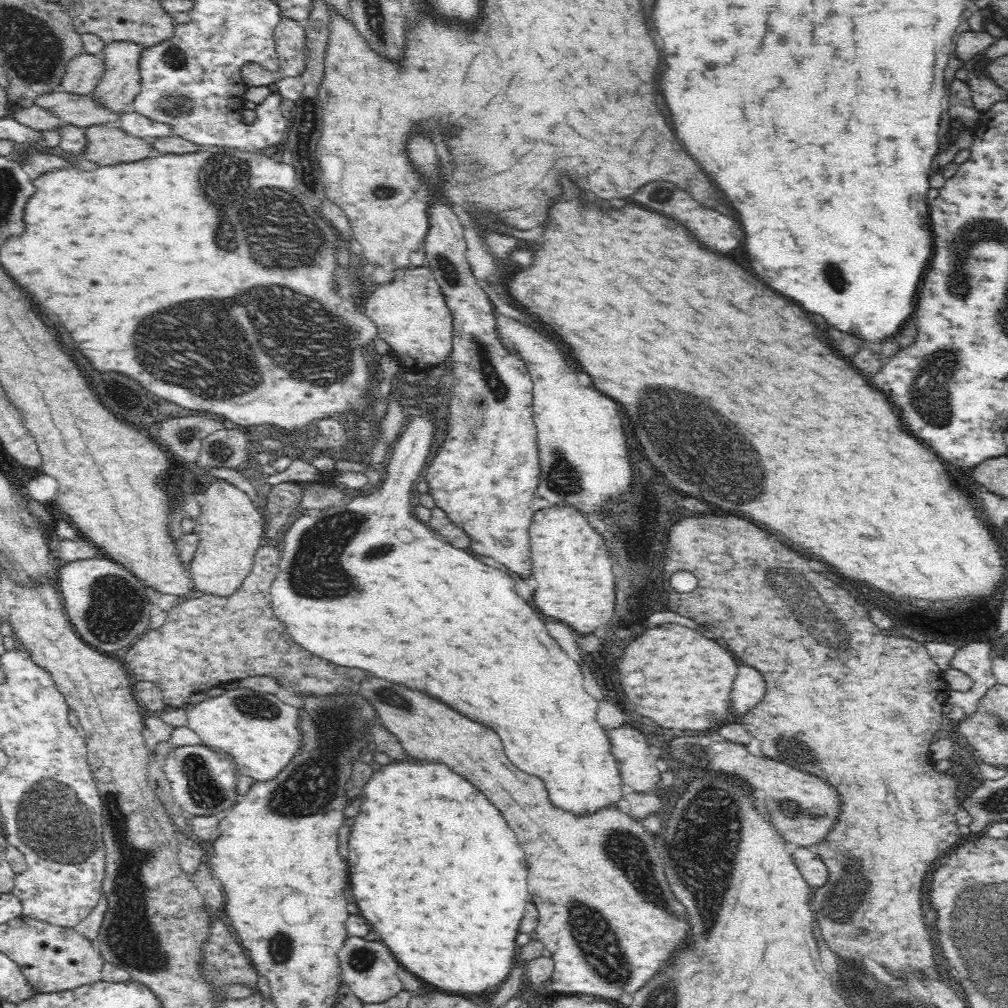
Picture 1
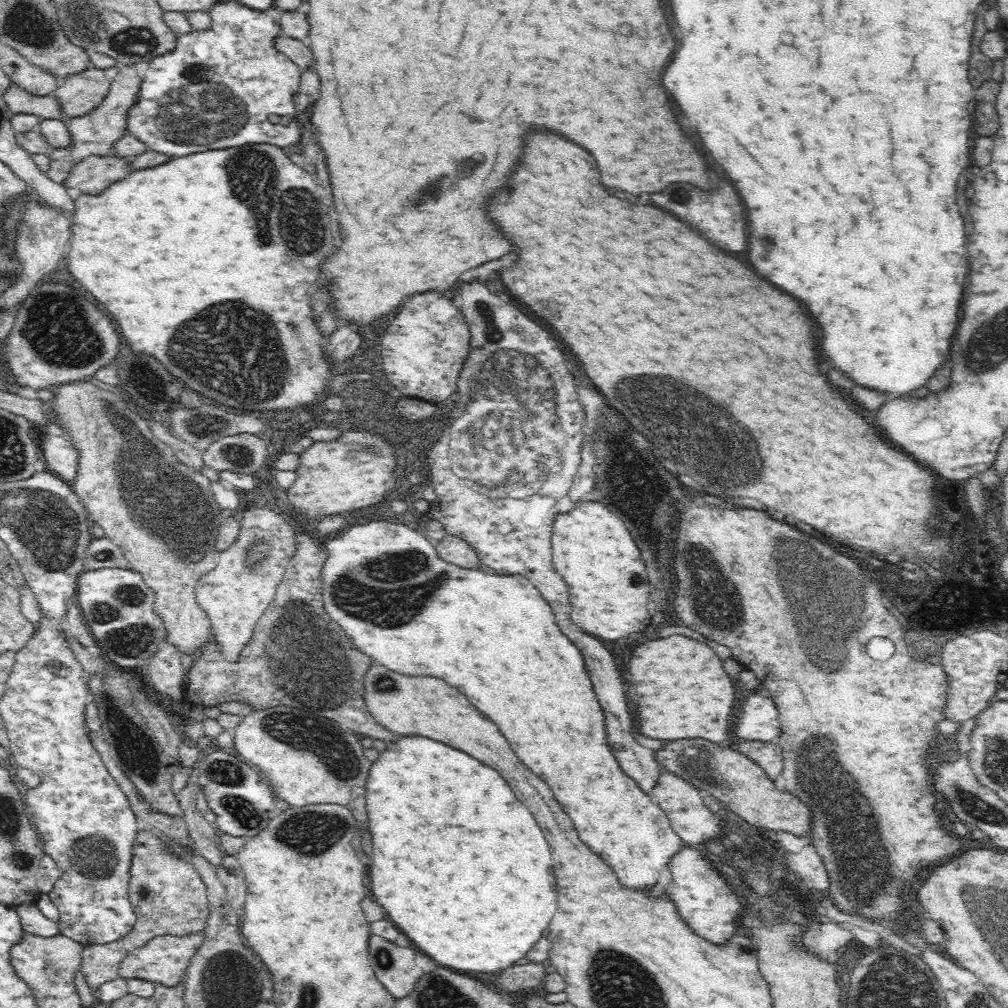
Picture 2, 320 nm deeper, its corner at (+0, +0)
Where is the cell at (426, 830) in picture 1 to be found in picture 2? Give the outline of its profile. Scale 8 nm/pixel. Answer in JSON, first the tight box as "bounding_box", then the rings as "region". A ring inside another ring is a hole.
{"bounding_box":[366,736,556,974],"region":[[[420,736],[398,737],[396,742],[388,743],[388,750],[382,752],[380,758],[372,764],[370,774],[368,774],[366,788],[368,788],[368,796],[366,796],[366,798],[368,798],[368,808],[370,808],[370,810],[368,810],[368,830],[370,830],[370,834],[372,834],[372,862],[368,864],[368,880],[370,880],[370,892],[372,892],[374,900],[376,900],[376,902],[380,904],[380,908],[386,912],[388,920],[390,920],[394,926],[398,926],[398,930],[400,930],[422,954],[426,954],[426,956],[428,956],[430,960],[434,960],[438,966],[444,966],[444,968],[450,968],[450,970],[456,970],[456,972],[464,972],[464,974],[472,974],[472,972],[476,972],[476,974],[494,974],[494,972],[506,970],[508,966],[512,966],[512,962],[516,962],[518,958],[522,958],[522,954],[526,954],[526,952],[532,948],[532,944],[542,936],[542,932],[544,932],[544,928],[546,928],[550,916],[552,916],[554,910],[556,910],[556,888],[554,888],[554,874],[552,874],[552,870],[550,870],[550,862],[552,862],[552,860],[550,860],[548,844],[546,844],[546,840],[542,838],[540,828],[536,828],[536,822],[534,822],[532,814],[522,806],[522,802],[518,802],[518,800],[514,798],[514,794],[510,794],[510,788],[508,788],[508,784],[500,778],[500,774],[498,774],[496,770],[492,770],[492,768],[488,768],[488,766],[484,766],[484,764],[480,764],[478,760],[470,758],[468,754],[464,754],[464,752],[460,752],[460,750],[454,750],[454,748],[448,748],[448,746],[440,744],[440,742],[432,742],[430,738]]]}

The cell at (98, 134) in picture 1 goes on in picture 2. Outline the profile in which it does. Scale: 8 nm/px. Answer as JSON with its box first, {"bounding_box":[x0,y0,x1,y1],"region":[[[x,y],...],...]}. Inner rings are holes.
{"bounding_box":[64,152,134,194],"region":[[[112,152],[110,155],[90,155],[76,164],[64,186],[84,194],[100,194],[104,186],[128,176],[134,170],[131,160]]]}

